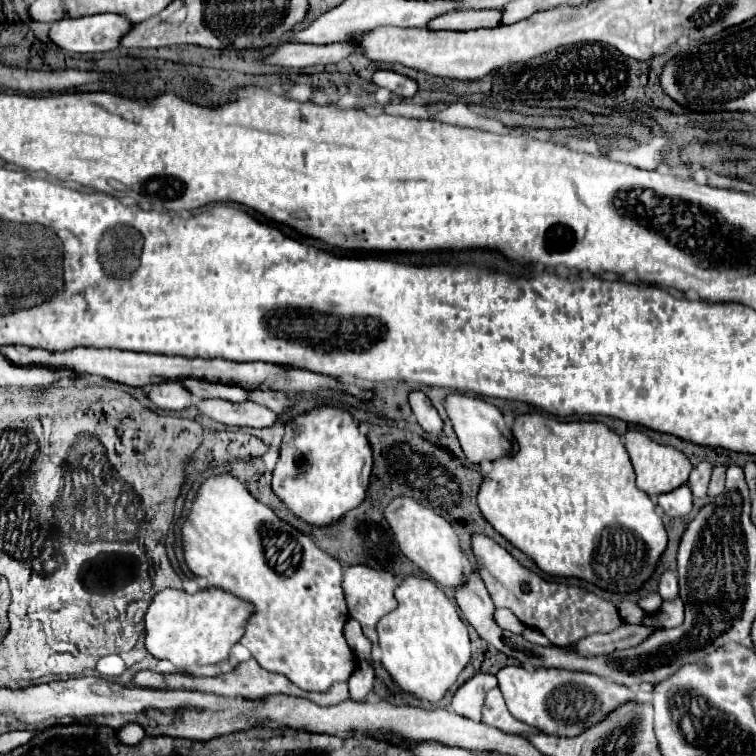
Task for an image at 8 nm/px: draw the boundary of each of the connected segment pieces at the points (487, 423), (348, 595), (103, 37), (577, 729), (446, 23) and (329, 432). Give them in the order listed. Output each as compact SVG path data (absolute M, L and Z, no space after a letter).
M451 392L445 398L445 410L447 410L447 416L453 424L453 430L459 438L459 442L461 442L461 448L463 448L465 456L473 464L479 464L483 458L493 462L493 460L509 454L511 442L509 442L509 438L505 438L505 430L509 430L509 426L505 424L503 414L493 404L487 404L487 402L477 400L473 396Z
M347 566L343 572L343 592L345 592L345 600L349 606L349 616L353 616L355 620L361 622L363 626L363 634L377 644L377 632L375 632L375 624L379 622L381 616L389 614L391 610L397 608L397 600L393 596L393 590L397 588L397 580L395 574L391 570L385 568L369 568L369 566Z
M119 14L63 18L51 24L49 38L69 52L109 52L119 48L119 40L129 28L129 20Z
M505 666L497 672L497 680L507 708L517 720L561 738L577 736L589 724L601 722L601 718L605 718L605 714L613 712L617 706L637 700L627 686L575 670L525 670L523 666Z
M451 10L445 16L429 20L429 30L475 30L475 28L493 28L499 24L499 10Z
M317 406L307 410L285 424L285 436L279 450L279 460L273 470L273 492L287 504L287 508L315 526L329 526L339 520L347 510L359 506L365 498L365 490L371 476L371 446L359 432L353 416L337 406Z

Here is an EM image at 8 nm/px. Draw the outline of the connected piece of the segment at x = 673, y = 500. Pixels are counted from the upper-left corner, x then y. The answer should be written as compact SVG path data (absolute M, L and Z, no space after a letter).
M689 484L679 486L677 490L673 490L669 494L661 494L659 506L671 518L687 516L691 512L691 506L693 506L693 496L691 496L691 490L689 490Z

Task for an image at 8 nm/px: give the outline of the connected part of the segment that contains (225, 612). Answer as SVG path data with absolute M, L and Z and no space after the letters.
M165 588L153 596L145 614L145 646L155 658L169 660L181 670L195 664L217 664L241 640L249 616L253 616L253 604L227 594L227 590L209 588L189 594L185 590Z

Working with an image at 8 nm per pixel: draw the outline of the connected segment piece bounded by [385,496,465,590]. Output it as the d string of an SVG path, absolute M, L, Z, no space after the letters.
M397 496L387 504L385 520L391 526L391 532L401 552L409 560L413 560L423 572L427 572L431 580L435 580L443 588L453 588L453 590L459 588L461 582L465 582L465 554L459 546L457 534L443 516L435 514L431 508L421 506L409 496Z

